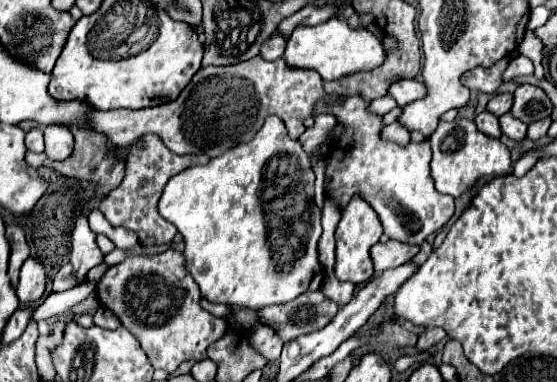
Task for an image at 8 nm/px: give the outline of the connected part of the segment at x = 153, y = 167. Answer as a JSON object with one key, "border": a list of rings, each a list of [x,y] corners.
{"border":[[[146,133],[136,143],[132,143],[126,157],[128,157],[126,175],[124,175],[122,183],[108,197],[104,197],[100,201],[98,209],[104,213],[104,217],[112,225],[132,229],[144,247],[170,243],[176,235],[176,227],[170,221],[166,221],[158,211],[158,201],[160,201],[162,189],[170,177],[174,177],[176,173],[180,173],[192,165],[206,163],[208,157],[206,155],[176,155],[170,149],[166,149],[166,145],[154,133]]]}

